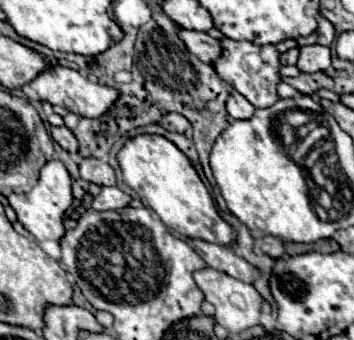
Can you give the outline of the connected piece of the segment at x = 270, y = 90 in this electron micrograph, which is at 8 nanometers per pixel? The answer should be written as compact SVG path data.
M225 37L219 43L221 43L221 55L213 63L215 73L225 83L235 87L241 95L245 95L245 99L253 107L271 107L271 103L275 103L275 99L279 99L279 95L275 91L277 83L281 81L279 55L281 55L281 51L287 51L289 47L299 47L297 41L283 41L277 45L255 45L249 41L233 41L233 39Z

